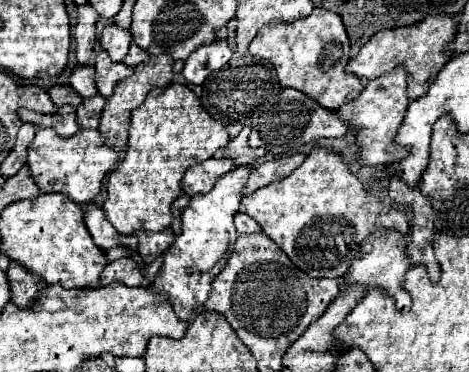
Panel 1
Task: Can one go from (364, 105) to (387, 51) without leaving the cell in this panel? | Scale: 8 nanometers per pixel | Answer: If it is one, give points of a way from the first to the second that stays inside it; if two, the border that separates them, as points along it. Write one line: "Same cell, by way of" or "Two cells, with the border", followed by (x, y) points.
Two cells, with the border (365, 81), (380, 77), (385, 72), (390, 72), (396, 67), (402, 66), (407, 73), (407, 94), (410, 100)

